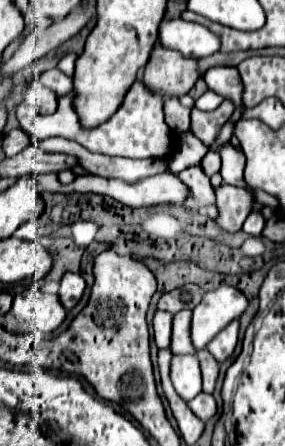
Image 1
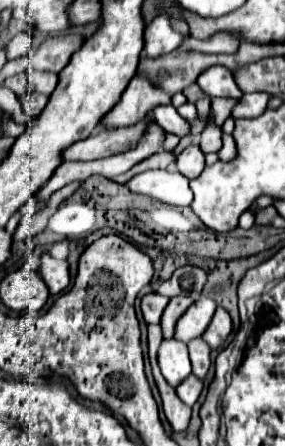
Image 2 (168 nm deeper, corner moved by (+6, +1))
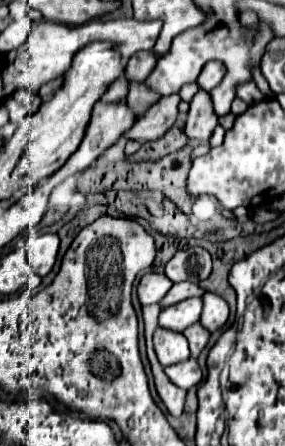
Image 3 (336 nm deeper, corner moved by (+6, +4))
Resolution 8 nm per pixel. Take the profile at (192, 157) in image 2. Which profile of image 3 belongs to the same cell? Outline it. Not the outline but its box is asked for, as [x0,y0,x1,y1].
[186,88,218,140]

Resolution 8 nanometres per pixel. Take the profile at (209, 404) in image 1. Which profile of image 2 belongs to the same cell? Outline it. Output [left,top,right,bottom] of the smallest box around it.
[176,375,202,407]

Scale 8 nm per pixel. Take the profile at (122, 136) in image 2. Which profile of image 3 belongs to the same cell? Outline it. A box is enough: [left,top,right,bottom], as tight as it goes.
[124,94,180,140]

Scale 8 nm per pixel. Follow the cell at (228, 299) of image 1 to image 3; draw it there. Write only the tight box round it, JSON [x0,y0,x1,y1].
[158,298,202,332]

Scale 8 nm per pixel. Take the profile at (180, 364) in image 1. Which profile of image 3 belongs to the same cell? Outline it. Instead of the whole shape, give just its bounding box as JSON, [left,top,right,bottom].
[154,328,190,366]

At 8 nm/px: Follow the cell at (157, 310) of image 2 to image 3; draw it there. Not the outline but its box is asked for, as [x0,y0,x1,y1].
[138,272,172,304]

